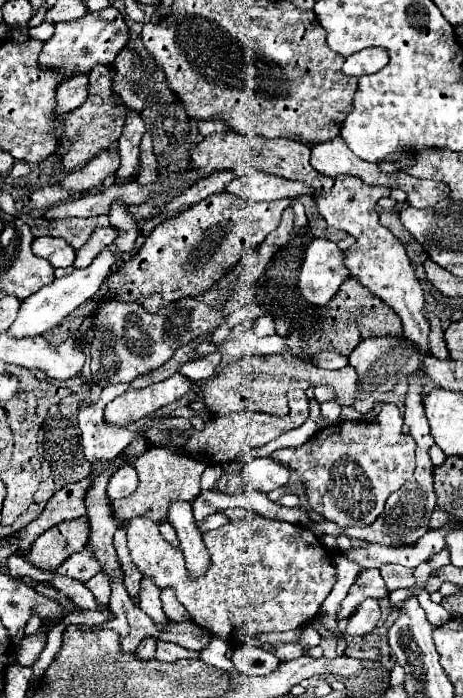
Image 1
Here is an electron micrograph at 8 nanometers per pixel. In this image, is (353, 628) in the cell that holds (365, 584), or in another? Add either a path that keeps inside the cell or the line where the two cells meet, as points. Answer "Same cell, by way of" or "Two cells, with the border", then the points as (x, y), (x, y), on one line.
Two cells, with the border (348, 620), (355, 613), (355, 610), (358, 609), (358, 607), (366, 599), (370, 598), (379, 601)

